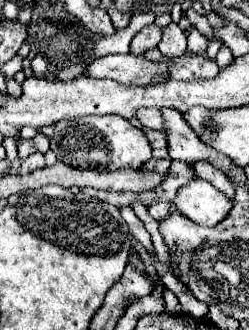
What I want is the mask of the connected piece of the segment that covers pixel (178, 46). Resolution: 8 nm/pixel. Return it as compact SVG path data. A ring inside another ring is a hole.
M171 22L167 28L163 28L163 38L159 42L159 52L165 58L177 58L177 56L187 52L187 38L185 38L183 30L179 28L179 24Z

